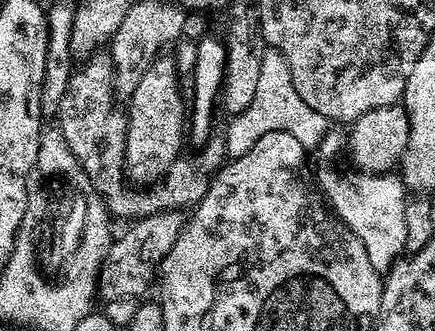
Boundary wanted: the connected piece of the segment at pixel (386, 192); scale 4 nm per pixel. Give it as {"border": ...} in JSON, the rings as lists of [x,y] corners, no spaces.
{"border":[[[323,168],[315,180],[335,215],[361,238],[373,268],[385,274],[404,255],[407,190],[402,179],[390,173],[352,173],[342,175],[333,168]]]}

